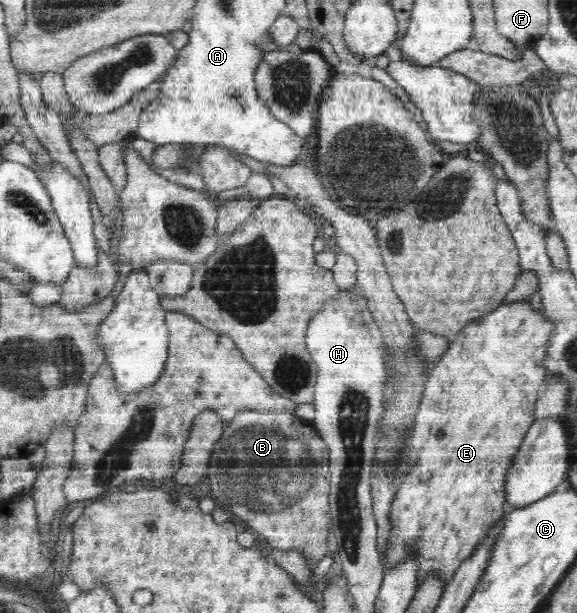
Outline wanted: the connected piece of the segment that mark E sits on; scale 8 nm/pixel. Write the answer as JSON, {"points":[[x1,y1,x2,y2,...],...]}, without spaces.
{"points":[[514,301,514,303,501,303,495,311,480,318,479,321,472,322,467,326,459,337,454,339,448,349,436,359,434,367,429,371,427,383,420,402,418,413,415,417,415,426,408,439,408,447,405,451,405,465,403,479,398,488,395,489,392,505,389,511,390,535,386,537,384,545,380,550,382,565,387,569,396,567,398,563,406,561,410,553,415,553,417,557,417,587,422,585,428,577,439,577,446,583,455,577,456,570,470,557,474,557,475,550,480,545,486,545,486,539,492,537,499,519,504,517,505,501,505,472,512,465,513,456,516,455,528,428,534,423,534,406,538,397,542,393,543,387,547,383,549,370,544,365,547,347,551,332,554,331,554,324,544,316,544,312,534,311,529,301]]}

